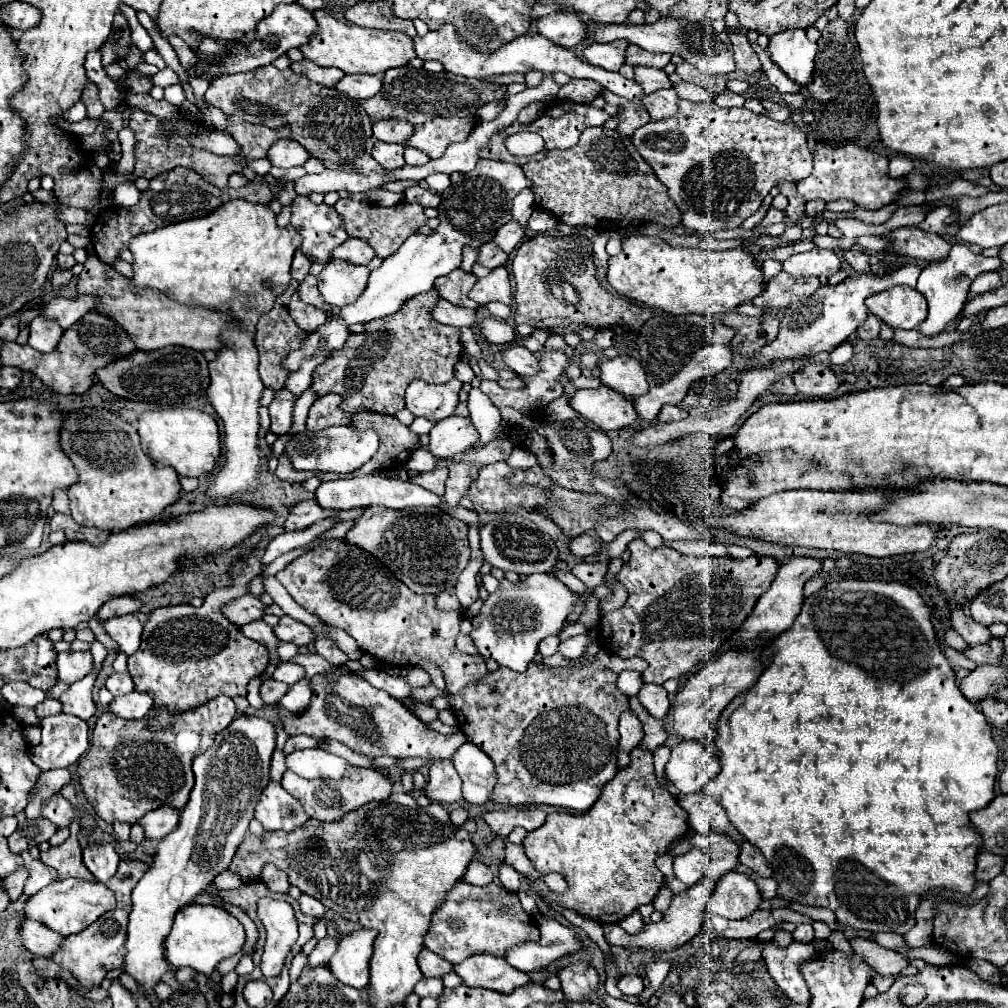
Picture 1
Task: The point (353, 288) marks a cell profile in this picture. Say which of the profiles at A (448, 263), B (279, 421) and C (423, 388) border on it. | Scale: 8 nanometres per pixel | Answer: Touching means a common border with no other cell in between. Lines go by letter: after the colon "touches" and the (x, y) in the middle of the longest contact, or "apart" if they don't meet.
A: touches (359, 295)
B: apart
C: apart

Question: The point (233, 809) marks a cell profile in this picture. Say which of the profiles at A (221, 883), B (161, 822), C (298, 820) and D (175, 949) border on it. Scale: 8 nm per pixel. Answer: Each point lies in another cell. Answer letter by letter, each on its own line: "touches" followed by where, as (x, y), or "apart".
A: touches (218, 874)
B: touches (174, 828)
C: touches (260, 798)
D: touches (170, 932)

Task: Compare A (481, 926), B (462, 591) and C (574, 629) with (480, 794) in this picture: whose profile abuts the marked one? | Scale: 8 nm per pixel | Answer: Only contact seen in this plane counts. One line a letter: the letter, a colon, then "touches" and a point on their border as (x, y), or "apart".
A: apart
B: apart
C: apart

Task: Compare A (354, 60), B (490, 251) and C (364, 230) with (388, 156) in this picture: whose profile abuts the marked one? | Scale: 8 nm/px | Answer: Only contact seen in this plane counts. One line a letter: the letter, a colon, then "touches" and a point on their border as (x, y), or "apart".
A: apart
B: apart
C: apart

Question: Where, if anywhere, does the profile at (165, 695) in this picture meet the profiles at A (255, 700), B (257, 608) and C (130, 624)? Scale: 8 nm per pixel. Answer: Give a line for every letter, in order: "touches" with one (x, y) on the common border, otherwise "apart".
A: touches (248, 683)
B: touches (224, 612)
C: touches (140, 640)

